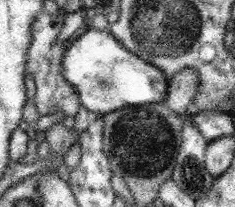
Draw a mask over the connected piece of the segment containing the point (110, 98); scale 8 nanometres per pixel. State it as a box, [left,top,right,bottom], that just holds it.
[63,27,168,115]

